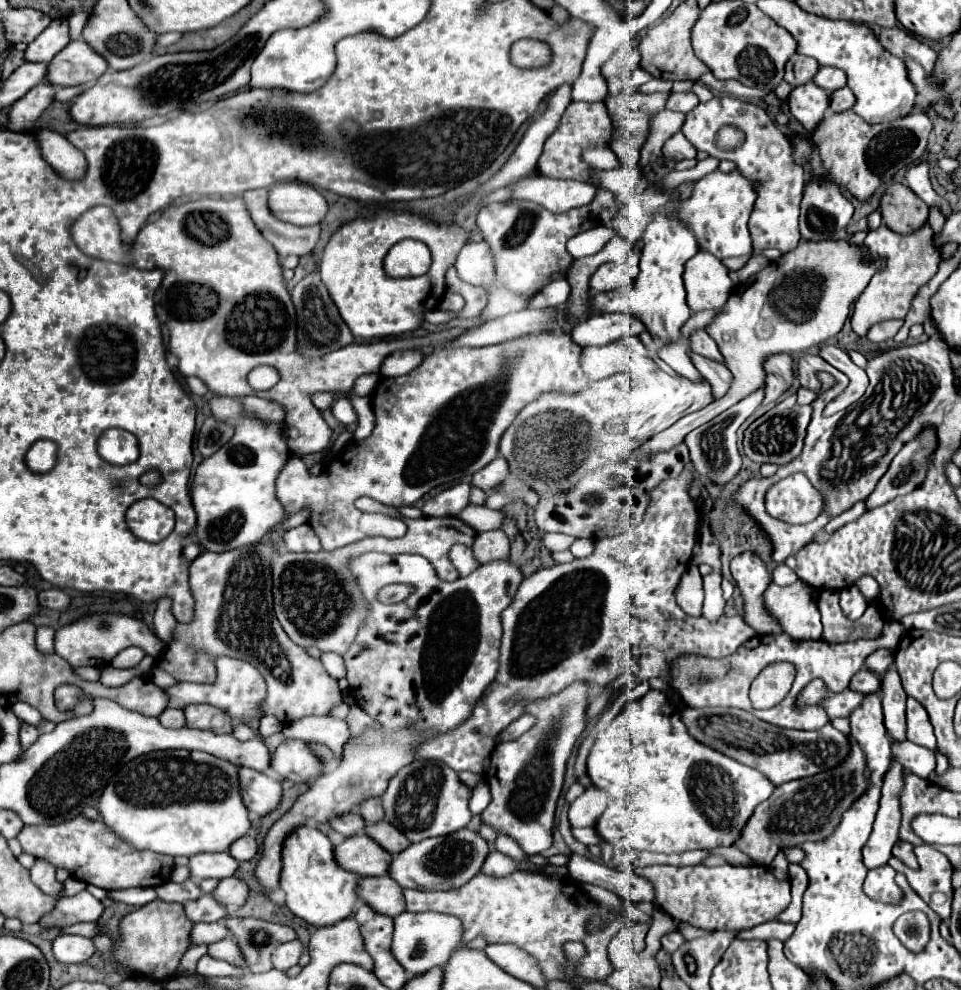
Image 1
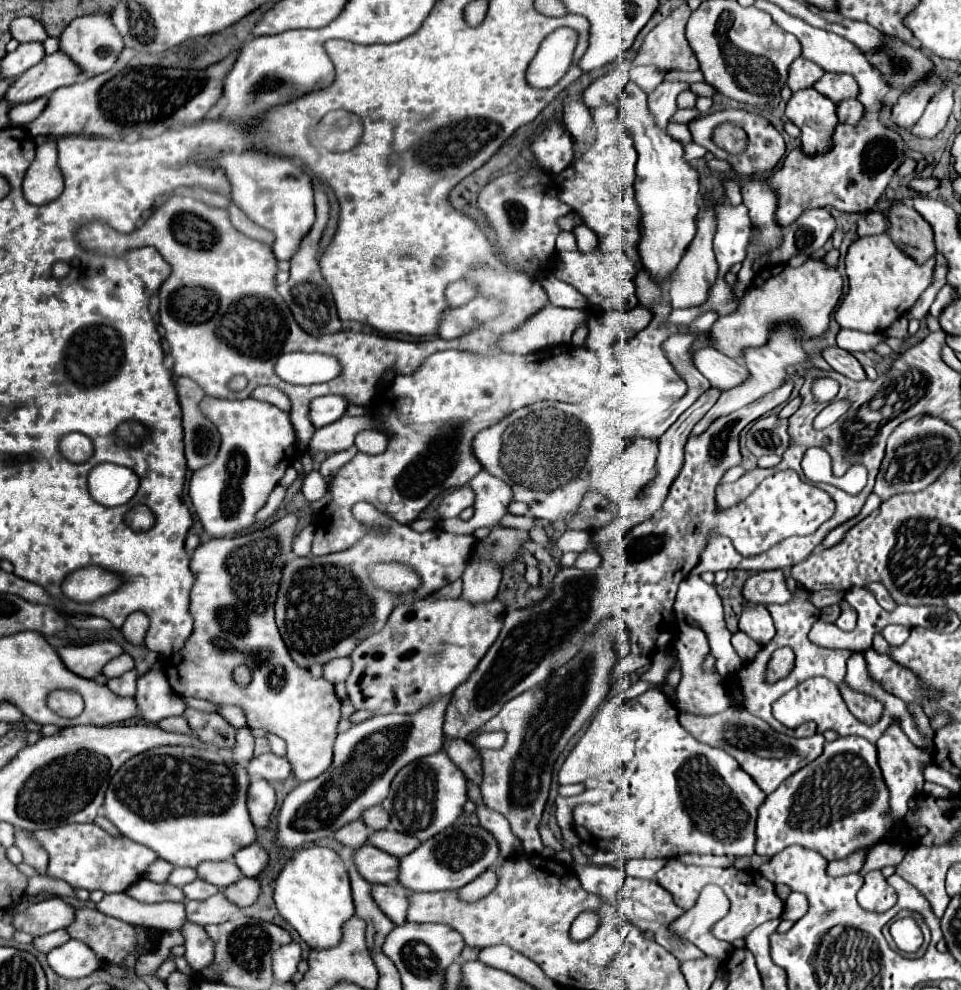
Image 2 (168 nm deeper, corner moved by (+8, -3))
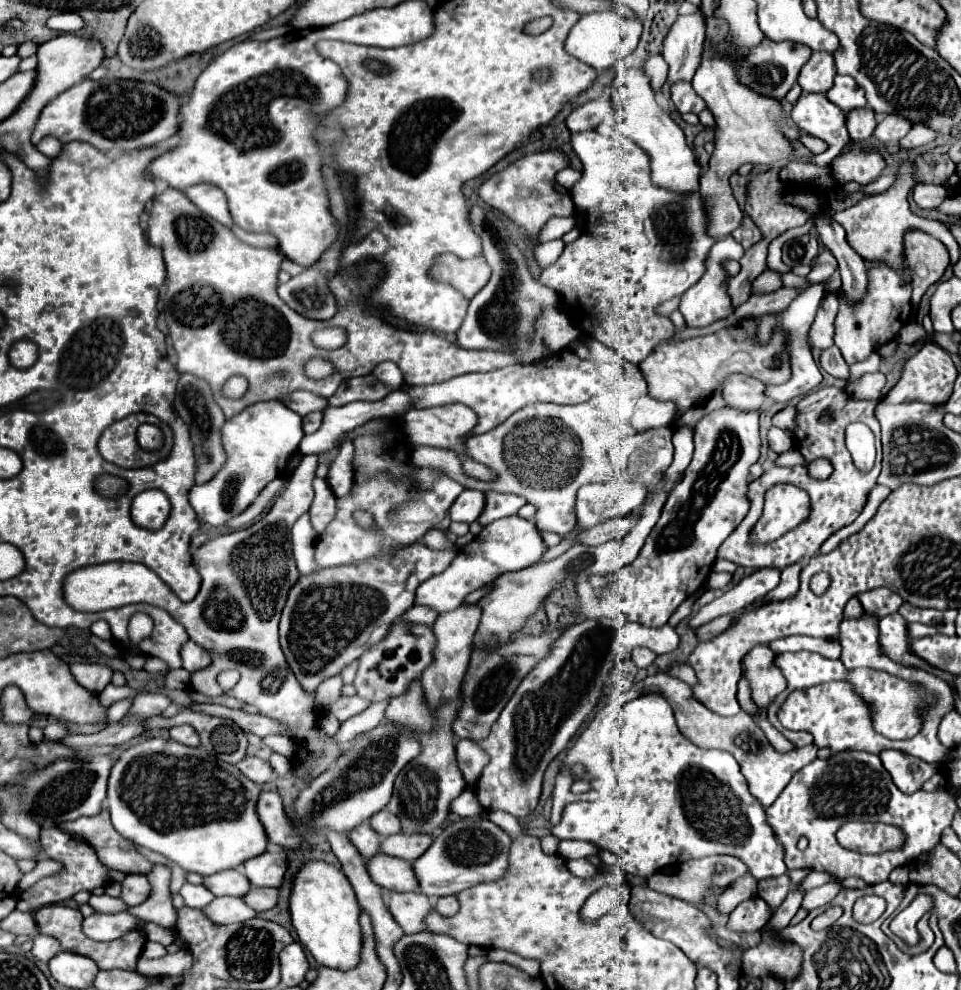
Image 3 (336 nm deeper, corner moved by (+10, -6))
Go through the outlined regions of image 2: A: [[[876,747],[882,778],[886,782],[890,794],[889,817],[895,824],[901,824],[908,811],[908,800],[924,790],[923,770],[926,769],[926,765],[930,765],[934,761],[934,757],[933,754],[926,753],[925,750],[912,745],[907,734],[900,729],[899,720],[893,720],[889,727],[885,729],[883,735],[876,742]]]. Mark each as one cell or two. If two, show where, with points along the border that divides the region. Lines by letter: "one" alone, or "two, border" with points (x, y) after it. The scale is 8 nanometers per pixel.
A: one

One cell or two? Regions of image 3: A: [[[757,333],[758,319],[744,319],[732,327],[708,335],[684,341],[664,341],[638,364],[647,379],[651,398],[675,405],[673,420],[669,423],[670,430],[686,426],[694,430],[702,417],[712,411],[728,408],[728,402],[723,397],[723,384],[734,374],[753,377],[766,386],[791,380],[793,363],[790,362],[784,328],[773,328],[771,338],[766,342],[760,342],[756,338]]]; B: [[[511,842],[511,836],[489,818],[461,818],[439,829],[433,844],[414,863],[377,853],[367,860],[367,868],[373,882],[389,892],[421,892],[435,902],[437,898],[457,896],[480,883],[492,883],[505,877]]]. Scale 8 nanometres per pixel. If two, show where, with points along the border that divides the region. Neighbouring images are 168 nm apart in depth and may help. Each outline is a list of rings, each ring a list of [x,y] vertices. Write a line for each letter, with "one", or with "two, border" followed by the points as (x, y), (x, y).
A: one
B: two, border (412, 863), (412, 868), (418, 882), (418, 891)

